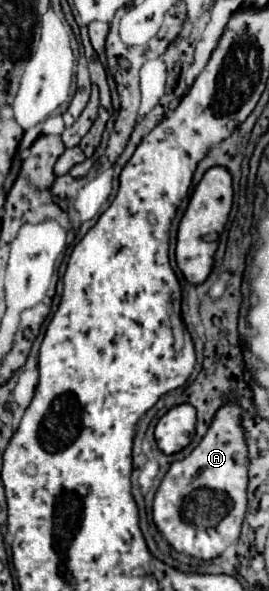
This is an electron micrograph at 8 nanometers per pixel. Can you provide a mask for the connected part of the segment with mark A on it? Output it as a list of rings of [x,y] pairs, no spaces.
[[[229,401],[217,411],[207,435],[193,453],[171,463],[155,493],[153,523],[177,553],[207,561],[219,557],[239,539],[247,509],[247,463],[241,409],[235,401]]]

